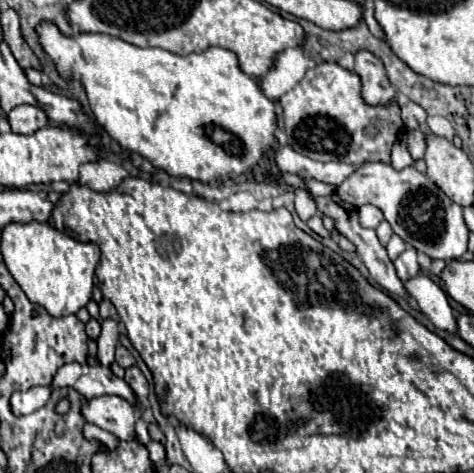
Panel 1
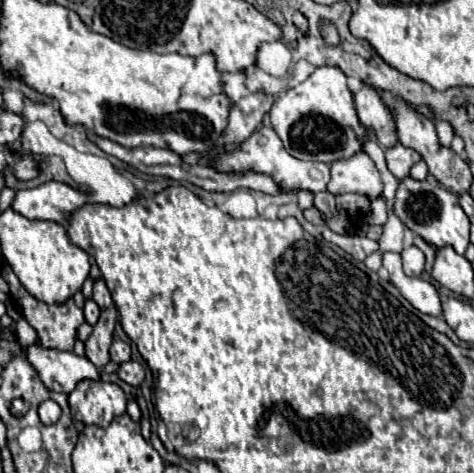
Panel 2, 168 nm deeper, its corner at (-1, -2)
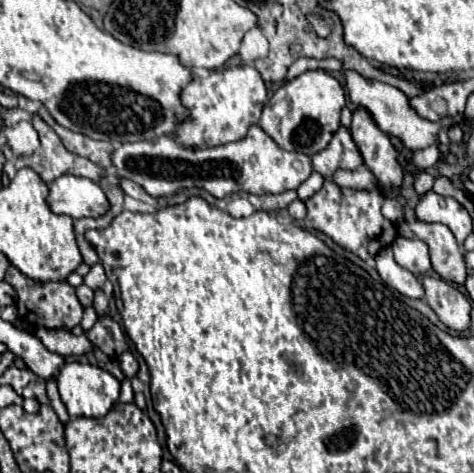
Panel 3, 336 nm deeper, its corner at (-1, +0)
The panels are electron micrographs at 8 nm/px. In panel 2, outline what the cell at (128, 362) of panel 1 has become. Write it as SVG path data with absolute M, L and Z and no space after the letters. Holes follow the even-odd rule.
M115 337L113 343L111 343L111 349L109 349L109 355L111 355L111 361L125 363L125 361L131 359L131 347L129 347L129 343Z

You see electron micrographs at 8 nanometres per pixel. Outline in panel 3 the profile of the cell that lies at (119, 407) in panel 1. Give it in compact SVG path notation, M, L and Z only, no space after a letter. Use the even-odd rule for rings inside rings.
M65 363L59 377L57 377L57 385L59 385L59 393L61 393L61 401L65 403L67 411L71 417L91 417L91 419L101 419L109 413L109 409L119 401L119 381L89 363Z

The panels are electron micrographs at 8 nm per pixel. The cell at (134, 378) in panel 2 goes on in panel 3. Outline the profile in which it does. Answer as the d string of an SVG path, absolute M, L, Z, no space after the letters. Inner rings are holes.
M127 351L127 353L123 353L121 357L119 357L119 367L121 367L121 371L125 373L125 377L127 379L133 379L135 375L137 375L137 369L139 369L139 365L137 365L137 359Z

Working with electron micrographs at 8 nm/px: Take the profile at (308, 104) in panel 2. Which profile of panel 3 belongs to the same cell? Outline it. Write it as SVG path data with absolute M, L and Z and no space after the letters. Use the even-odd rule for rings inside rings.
M307 71L279 87L263 107L259 125L273 137L273 141L277 141L277 145L281 145L281 149L313 157L331 143L333 133L339 129L339 117L345 101L345 89L335 77L327 71Z

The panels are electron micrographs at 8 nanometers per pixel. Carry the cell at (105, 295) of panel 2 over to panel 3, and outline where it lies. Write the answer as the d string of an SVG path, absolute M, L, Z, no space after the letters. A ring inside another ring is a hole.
M95 263L93 267L91 267L91 271L83 277L85 279L85 285L87 287L91 287L93 291L97 291L97 289L101 289L103 287L103 283L105 283L105 271L103 271L103 265L101 263Z

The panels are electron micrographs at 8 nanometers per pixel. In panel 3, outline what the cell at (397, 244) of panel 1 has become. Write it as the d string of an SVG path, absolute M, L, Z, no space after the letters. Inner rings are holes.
M391 247L381 249L375 255L375 261L377 261L377 271L387 285L395 287L401 295L411 297L411 299L423 299L425 297L425 289L423 289L421 281L413 273L409 273L401 265L397 265Z

